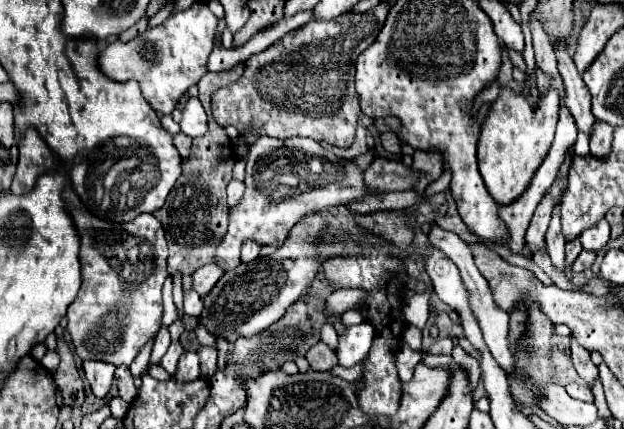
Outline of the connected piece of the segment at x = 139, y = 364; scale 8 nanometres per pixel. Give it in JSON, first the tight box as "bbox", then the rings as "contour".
{"bbox":[129,338,154,378],"contour":[[[154,338],[143,346],[143,349],[141,349],[140,353],[129,366],[129,369],[134,378],[141,377],[142,372],[147,368],[153,343]]]}

